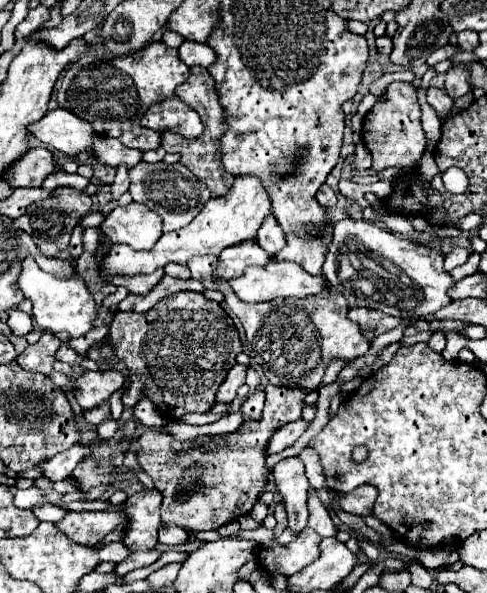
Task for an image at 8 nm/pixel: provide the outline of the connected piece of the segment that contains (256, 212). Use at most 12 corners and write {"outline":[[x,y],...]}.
{"outline":[[239,175],[189,225],[153,249],[111,245],[95,269],[111,277],[187,267],[253,239],[271,201],[261,181]]}

